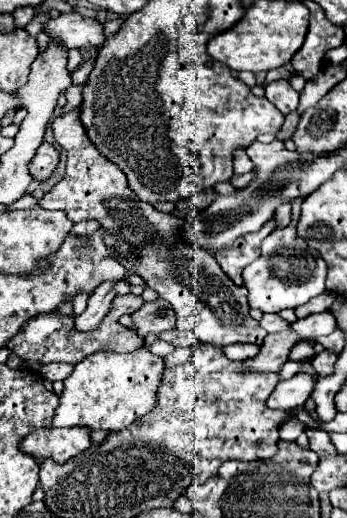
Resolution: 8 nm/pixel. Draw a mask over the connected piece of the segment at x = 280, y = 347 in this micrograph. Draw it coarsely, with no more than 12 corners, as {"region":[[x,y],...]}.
{"region":[[293,332],[269,334],[259,356],[245,360],[255,372],[281,372],[291,348],[303,340]]}

